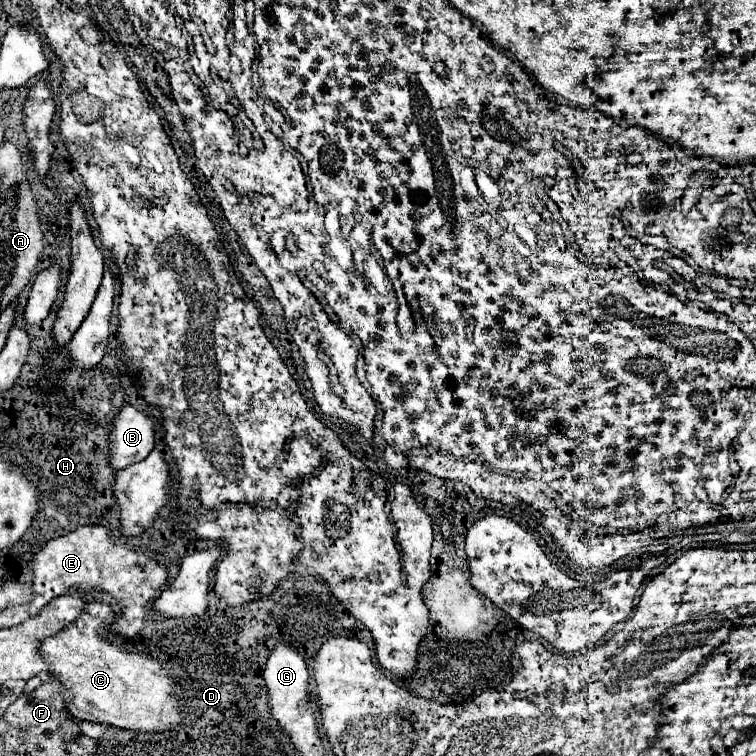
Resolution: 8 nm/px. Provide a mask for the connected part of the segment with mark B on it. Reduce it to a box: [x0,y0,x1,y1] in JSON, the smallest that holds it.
[108,404,154,472]

